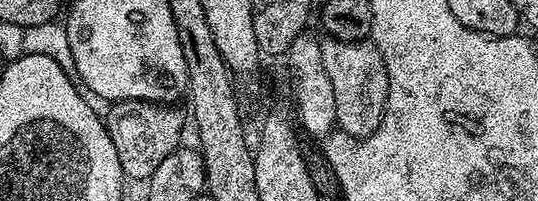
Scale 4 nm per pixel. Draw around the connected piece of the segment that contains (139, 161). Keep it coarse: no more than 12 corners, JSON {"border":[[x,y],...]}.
{"border":[[110,104],[123,177],[146,182],[180,148],[177,107]]}

